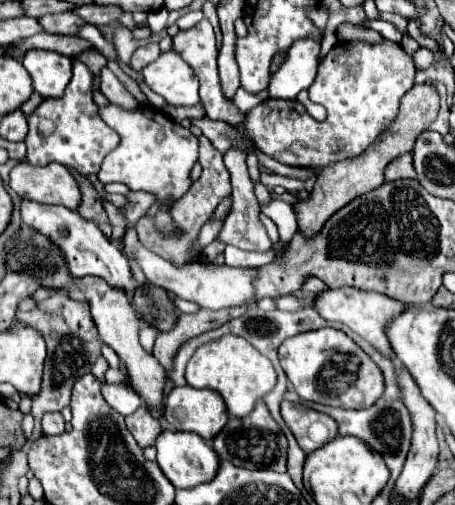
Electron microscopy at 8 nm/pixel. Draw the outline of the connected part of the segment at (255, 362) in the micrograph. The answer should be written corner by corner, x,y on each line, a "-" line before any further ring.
229,334
199,346
187,364
185,378
187,384
195,388
217,390
223,396
229,414
237,418
247,416
255,408
255,402
261,400
267,392
271,392
271,388
277,382
275,368
267,360
267,356
263,356
257,348
253,348
245,338

